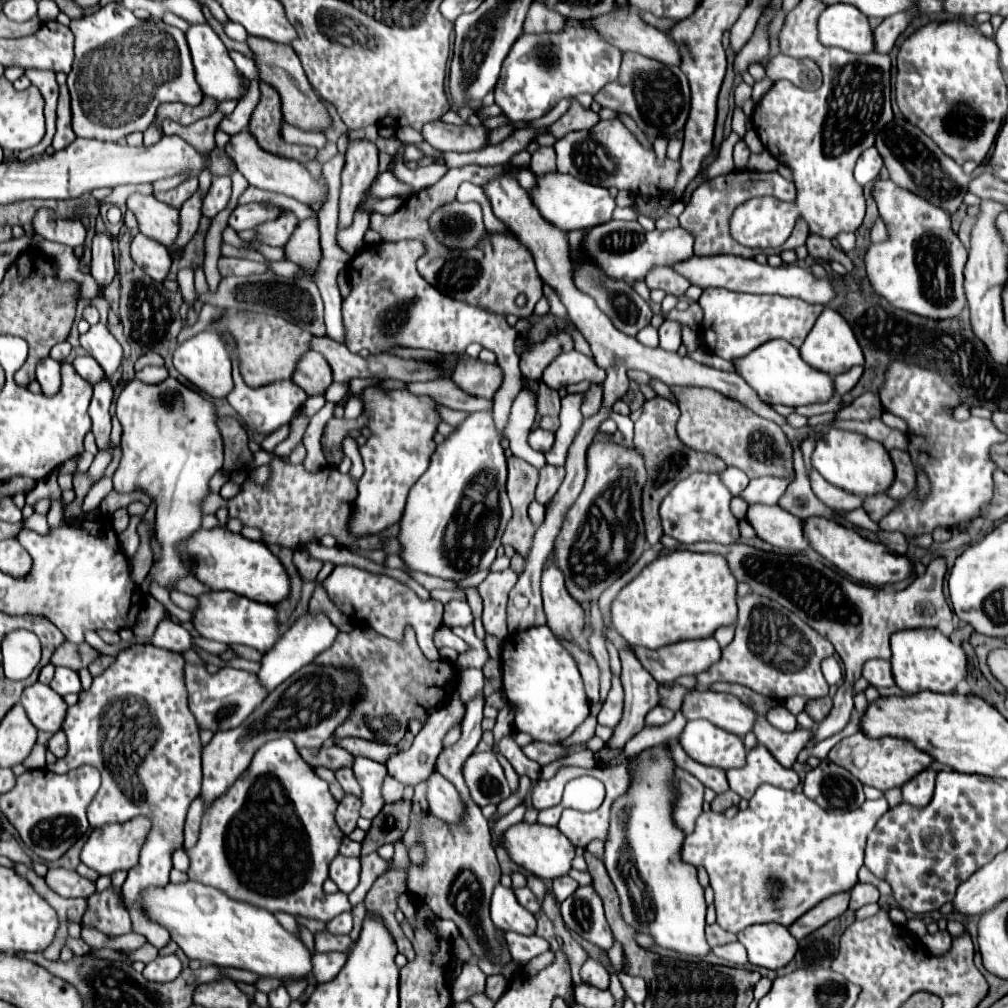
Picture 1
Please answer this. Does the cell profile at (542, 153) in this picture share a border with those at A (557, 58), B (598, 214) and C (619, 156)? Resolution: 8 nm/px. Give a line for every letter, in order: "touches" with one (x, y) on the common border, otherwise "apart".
A: apart
B: touches (546, 174)
C: touches (555, 158)

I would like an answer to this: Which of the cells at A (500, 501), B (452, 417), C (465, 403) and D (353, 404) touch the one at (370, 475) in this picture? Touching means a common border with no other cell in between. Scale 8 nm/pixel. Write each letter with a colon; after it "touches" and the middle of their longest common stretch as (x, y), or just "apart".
A: touches (416, 481)
B: touches (437, 413)
C: touches (421, 395)
D: touches (363, 401)

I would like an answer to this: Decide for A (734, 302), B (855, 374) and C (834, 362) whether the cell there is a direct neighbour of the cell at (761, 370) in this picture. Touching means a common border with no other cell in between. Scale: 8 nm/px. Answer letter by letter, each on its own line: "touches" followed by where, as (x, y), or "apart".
A: touches (765, 342)
B: touches (834, 385)
C: touches (812, 365)

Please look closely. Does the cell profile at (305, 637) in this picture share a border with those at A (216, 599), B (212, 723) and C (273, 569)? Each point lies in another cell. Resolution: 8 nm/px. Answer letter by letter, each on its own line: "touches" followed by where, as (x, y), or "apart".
A: touches (272, 645)
B: touches (259, 684)
C: apart

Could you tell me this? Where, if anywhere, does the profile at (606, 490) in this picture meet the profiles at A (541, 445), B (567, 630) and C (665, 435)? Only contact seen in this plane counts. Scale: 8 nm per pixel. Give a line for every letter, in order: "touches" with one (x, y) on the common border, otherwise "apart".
A: apart
B: touches (564, 581)
C: touches (641, 492)

